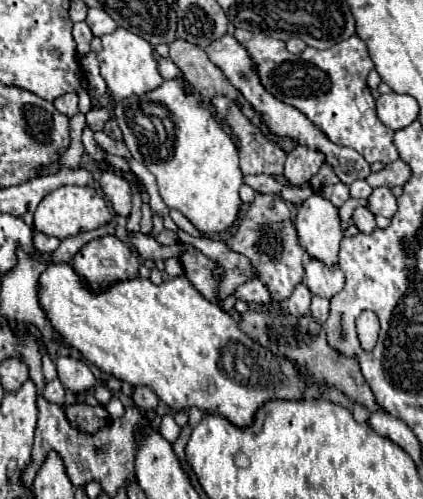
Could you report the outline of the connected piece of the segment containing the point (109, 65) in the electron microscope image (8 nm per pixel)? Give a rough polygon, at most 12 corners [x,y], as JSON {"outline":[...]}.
{"outline":[[119,27],[103,35],[101,75],[117,101],[163,83],[153,47]]}

